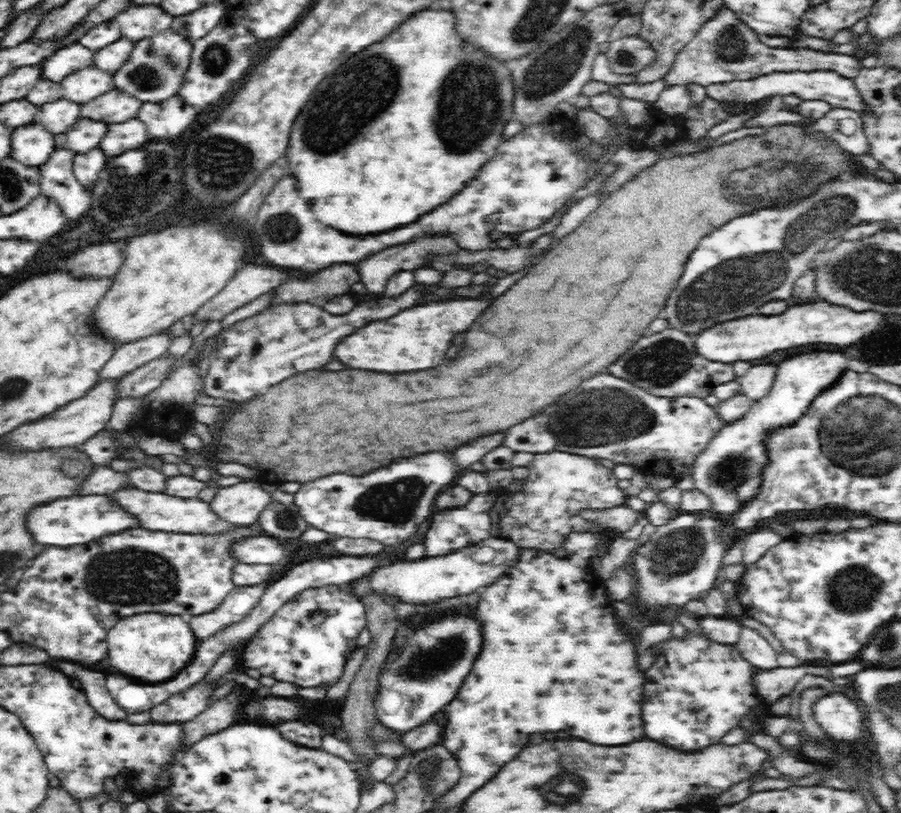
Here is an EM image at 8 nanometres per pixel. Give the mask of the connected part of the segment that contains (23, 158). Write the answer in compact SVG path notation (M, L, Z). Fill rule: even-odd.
M30 124L24 128L16 128L12 132L10 157L29 167L44 164L55 150L52 134L44 130L40 124Z

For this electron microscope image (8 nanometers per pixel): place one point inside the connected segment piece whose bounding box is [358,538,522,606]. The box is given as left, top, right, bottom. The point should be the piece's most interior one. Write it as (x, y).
(415, 583)

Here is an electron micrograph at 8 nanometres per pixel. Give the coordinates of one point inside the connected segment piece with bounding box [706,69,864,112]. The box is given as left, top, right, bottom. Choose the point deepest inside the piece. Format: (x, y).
(827, 86)

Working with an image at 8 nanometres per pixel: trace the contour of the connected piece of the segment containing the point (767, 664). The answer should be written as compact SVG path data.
M742 628L738 650L750 664L758 668L778 668L780 666L776 650L770 646L770 642L764 636L760 636L752 628Z

